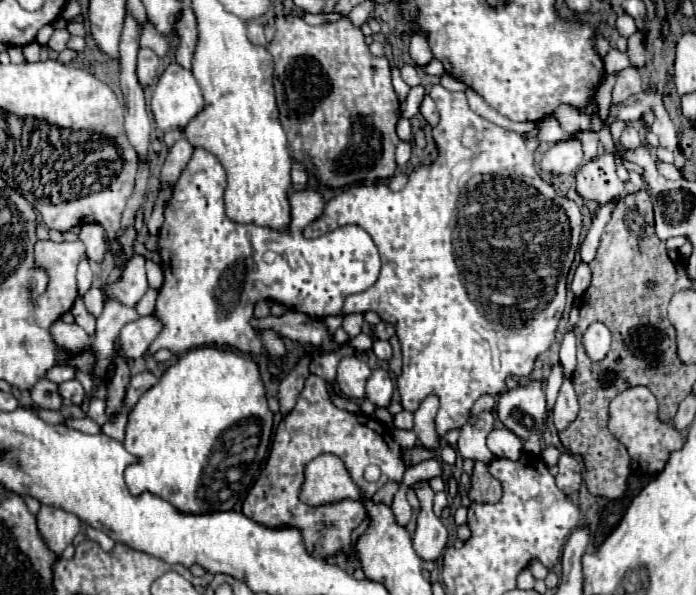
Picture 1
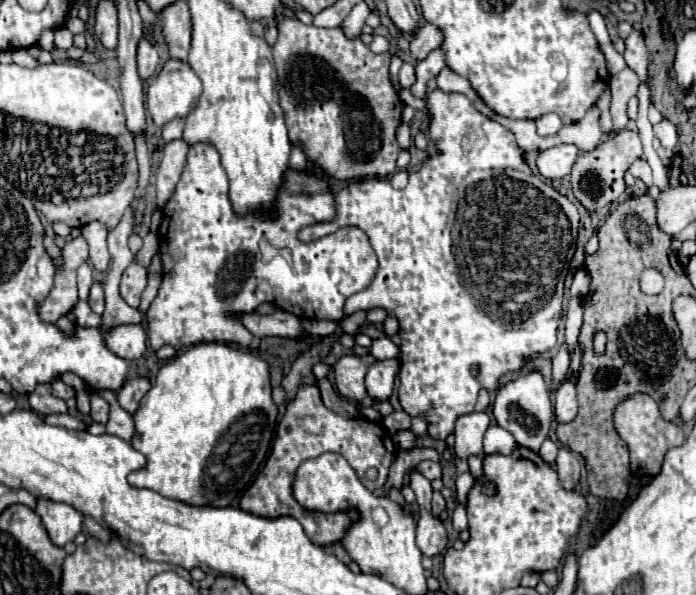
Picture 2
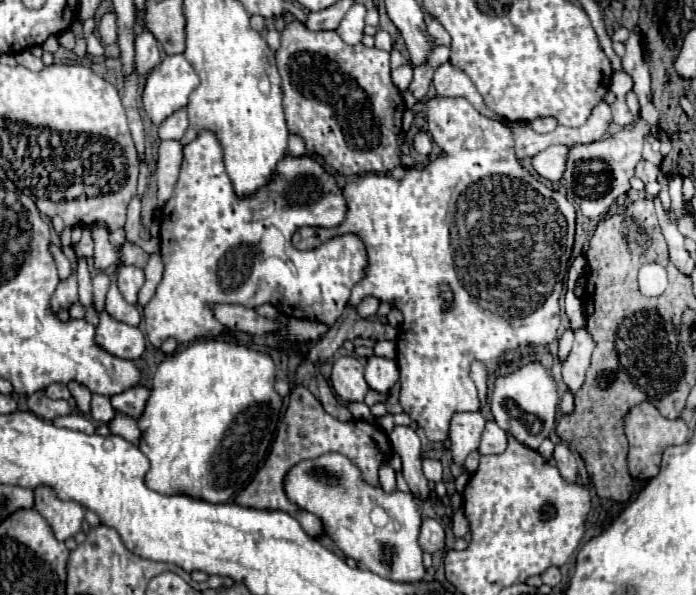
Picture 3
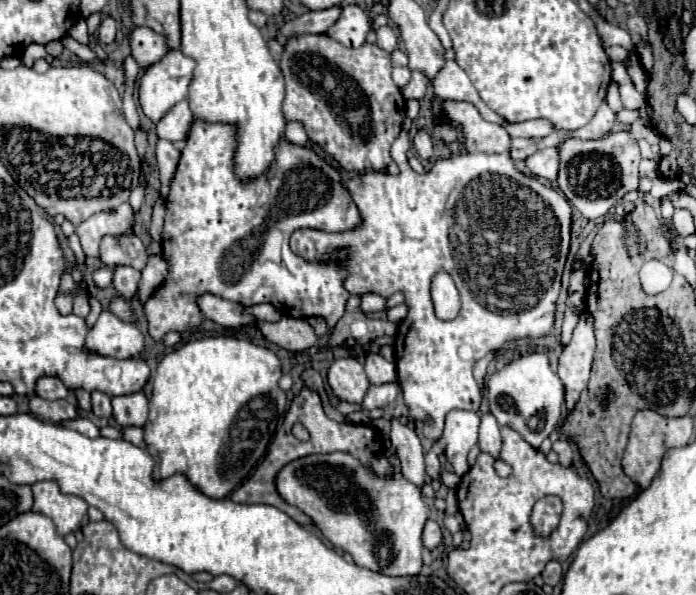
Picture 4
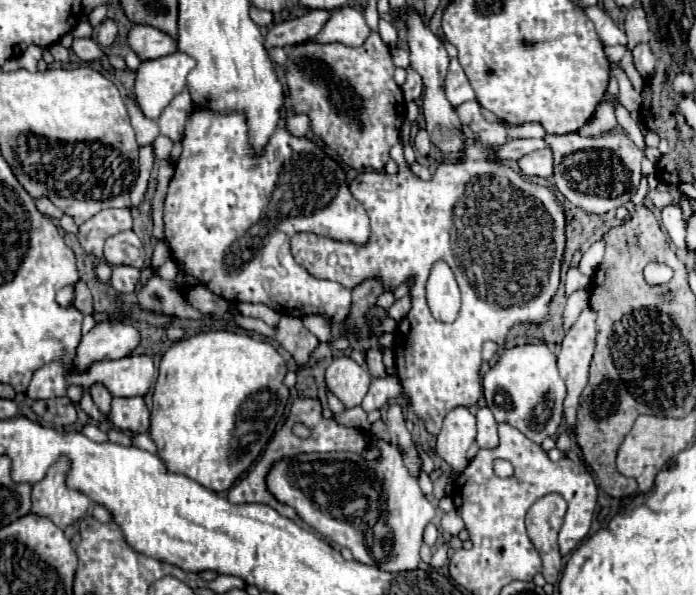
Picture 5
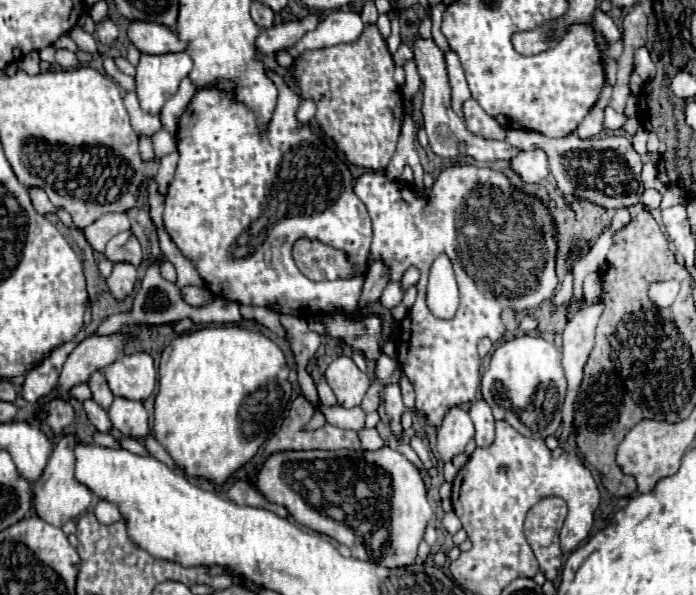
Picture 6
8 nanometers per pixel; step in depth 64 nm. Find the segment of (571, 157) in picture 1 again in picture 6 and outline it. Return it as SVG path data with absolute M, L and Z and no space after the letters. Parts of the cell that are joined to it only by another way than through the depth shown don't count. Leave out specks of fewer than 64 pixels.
M530 150L530 152L520 152L516 158L512 158L512 168L520 174L524 182L538 182L544 180L550 172L548 166L548 156L544 150Z

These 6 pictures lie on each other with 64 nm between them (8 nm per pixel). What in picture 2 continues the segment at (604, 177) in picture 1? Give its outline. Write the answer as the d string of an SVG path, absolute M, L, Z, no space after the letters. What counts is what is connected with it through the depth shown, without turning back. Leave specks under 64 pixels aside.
M628 128L620 130L616 136L602 142L596 150L582 152L580 158L576 160L576 164L572 168L572 176L570 176L574 196L580 200L580 204L586 210L598 210L602 206L610 206L626 190L626 184L624 184L622 176L628 170L628 166L632 162L636 162L640 156L642 156L640 136L638 136L636 130L628 130Z

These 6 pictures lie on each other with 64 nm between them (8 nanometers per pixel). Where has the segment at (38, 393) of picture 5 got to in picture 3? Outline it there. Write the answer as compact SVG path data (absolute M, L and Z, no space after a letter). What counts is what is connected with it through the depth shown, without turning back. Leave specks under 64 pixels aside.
M50 384L44 392L48 398L64 398L64 400L70 398L70 390L64 384Z

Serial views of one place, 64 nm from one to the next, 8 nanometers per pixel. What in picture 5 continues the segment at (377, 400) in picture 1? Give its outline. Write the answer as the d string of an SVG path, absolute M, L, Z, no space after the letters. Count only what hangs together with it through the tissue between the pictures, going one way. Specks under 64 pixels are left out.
M368 350L366 364L368 364L368 372L370 372L372 378L386 378L388 376L388 372L384 368L384 362L382 362L382 352L380 350Z

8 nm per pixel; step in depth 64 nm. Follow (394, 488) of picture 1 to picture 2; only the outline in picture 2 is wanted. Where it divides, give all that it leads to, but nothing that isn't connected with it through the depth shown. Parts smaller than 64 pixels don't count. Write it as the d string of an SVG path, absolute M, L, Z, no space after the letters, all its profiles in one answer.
M415 447L410 451L402 451L397 454L386 483L379 489L374 490L376 496L386 496L391 488L400 489L402 487L405 473L416 467L421 461L432 460L439 462L441 455L433 448Z

